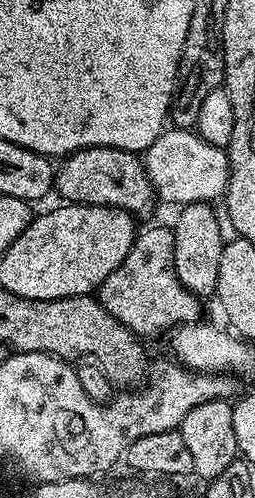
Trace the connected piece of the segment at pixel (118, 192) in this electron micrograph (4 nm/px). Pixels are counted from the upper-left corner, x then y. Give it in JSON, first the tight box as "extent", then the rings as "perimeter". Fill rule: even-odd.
{"extent":[53,146,156,214],"perimeter":[[[92,146],[71,152],[57,165],[53,191],[59,192],[63,201],[72,204],[109,206],[131,214],[148,211],[150,203],[156,200],[143,161],[135,153],[108,146]]]}

